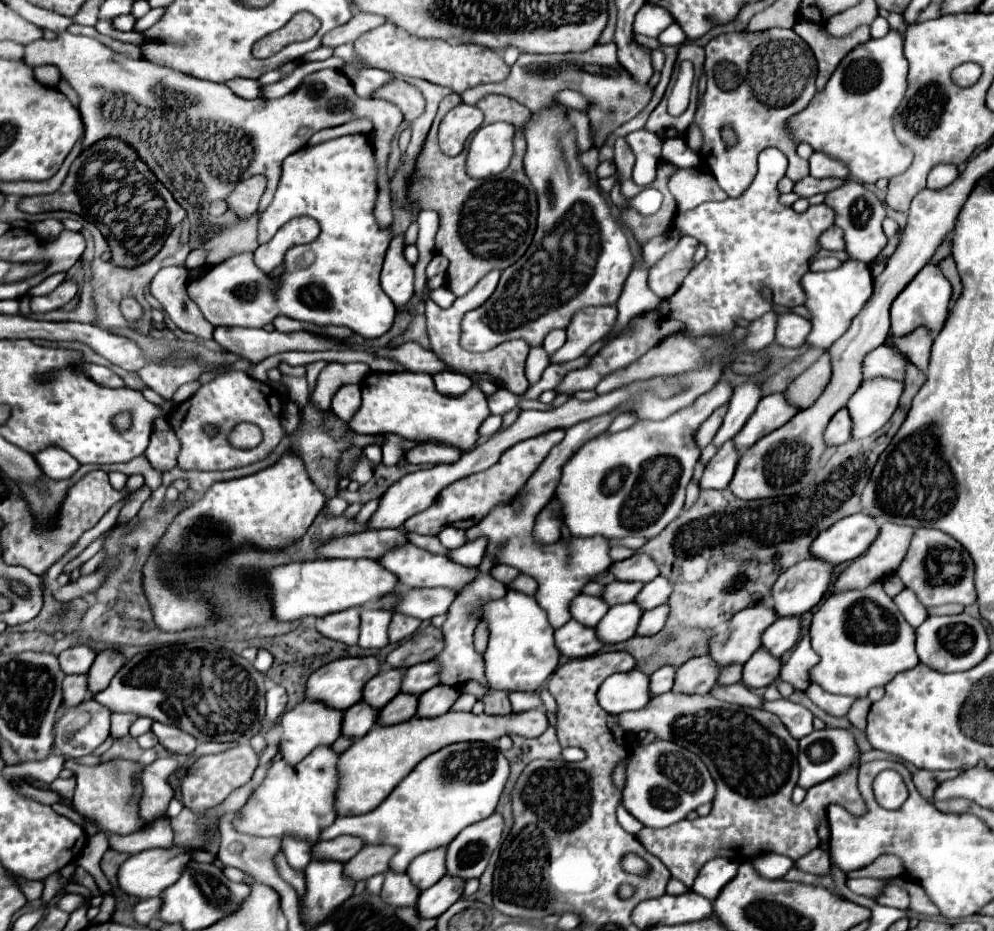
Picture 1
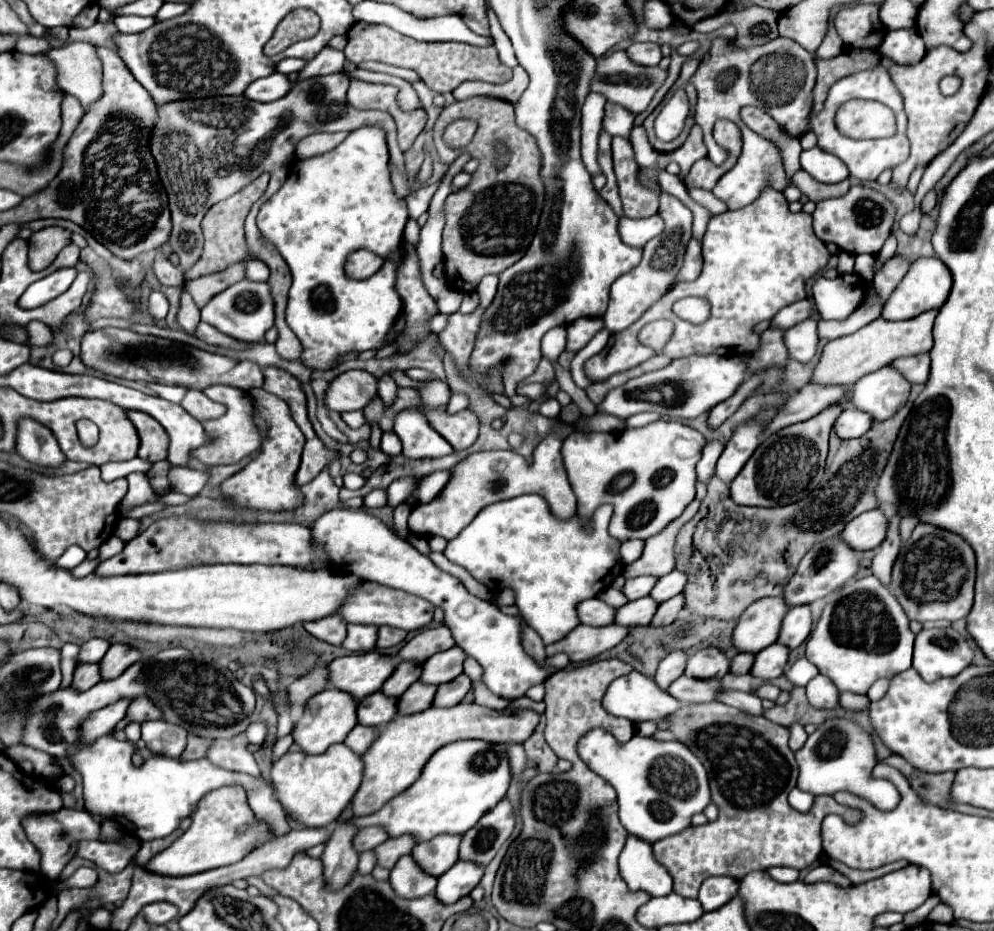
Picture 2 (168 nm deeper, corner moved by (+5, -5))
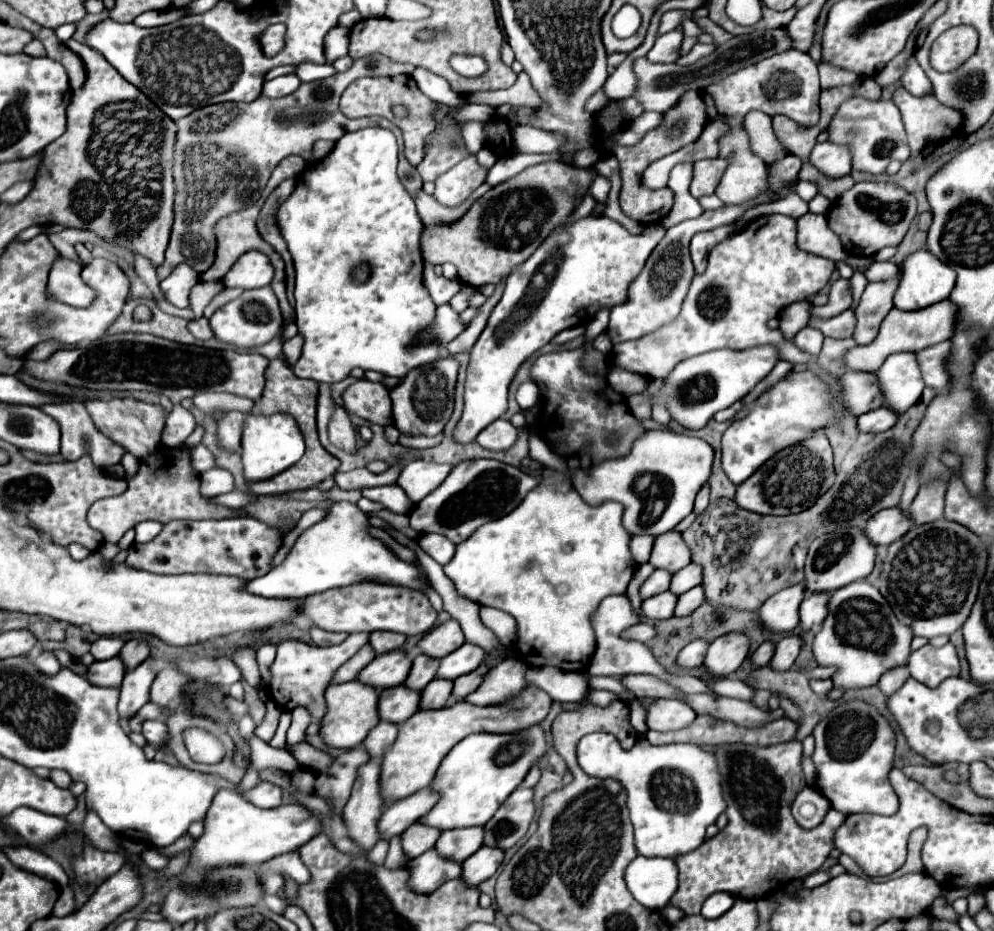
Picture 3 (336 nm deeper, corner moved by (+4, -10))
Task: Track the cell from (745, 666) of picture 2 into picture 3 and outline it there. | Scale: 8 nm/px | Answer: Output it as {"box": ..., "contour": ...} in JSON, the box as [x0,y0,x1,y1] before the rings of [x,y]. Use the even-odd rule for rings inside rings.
{"box":[751,642,773,668],"contour":[[[763,642],[763,644],[751,654],[751,664],[753,664],[753,668],[763,668],[763,666],[767,666],[769,660],[771,660],[771,656],[773,656],[773,644],[771,644],[771,642]]]}

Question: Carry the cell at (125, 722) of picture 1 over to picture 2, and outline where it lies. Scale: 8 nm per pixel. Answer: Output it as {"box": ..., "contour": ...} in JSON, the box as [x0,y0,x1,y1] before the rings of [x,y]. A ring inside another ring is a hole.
{"box":[128,695,162,723],"contour":[[[142,695],[142,697],[136,697],[136,699],[130,703],[128,717],[130,717],[132,721],[136,721],[136,723],[150,721],[150,719],[162,719],[162,709],[160,709],[148,695]]]}

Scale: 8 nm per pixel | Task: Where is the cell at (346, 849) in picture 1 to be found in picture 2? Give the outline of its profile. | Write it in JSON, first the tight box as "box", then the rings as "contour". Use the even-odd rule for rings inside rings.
{"box":[354,827,388,853],"contour":[[[362,827],[360,833],[354,839],[354,845],[362,853],[362,851],[368,851],[368,849],[378,847],[386,839],[388,839],[388,835],[386,835],[386,829],[384,827]]]}

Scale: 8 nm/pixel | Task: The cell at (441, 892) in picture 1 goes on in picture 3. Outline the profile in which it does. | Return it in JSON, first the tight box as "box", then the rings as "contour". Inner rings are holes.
{"box":[461,848,503,888],"contour":[[[479,848],[471,858],[467,858],[461,866],[461,880],[467,884],[467,888],[477,888],[483,880],[491,878],[497,870],[497,866],[503,860],[503,852],[499,848]]]}

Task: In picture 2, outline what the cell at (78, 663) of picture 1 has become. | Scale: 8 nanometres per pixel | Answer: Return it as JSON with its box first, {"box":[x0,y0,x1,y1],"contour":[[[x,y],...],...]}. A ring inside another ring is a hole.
{"box":[78,639,110,663],"contour":[[[90,639],[82,645],[80,649],[80,655],[78,655],[78,663],[98,663],[106,651],[110,649],[110,641],[106,639]]]}

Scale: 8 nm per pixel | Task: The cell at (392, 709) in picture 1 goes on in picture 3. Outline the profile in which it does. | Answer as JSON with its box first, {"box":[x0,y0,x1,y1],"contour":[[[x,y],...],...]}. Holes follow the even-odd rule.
{"box":[419,680,451,708],"contour":[[[431,680],[431,684],[427,684],[427,688],[423,688],[421,692],[419,708],[443,708],[451,696],[451,688],[451,680]]]}

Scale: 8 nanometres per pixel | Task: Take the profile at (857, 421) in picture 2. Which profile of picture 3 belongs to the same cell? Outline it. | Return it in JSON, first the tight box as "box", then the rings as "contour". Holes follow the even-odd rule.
{"box":[857,406,899,434],"contour":[[[881,406],[879,410],[871,410],[871,412],[863,414],[863,416],[859,416],[859,418],[857,418],[857,428],[859,428],[861,432],[873,432],[873,434],[885,432],[887,428],[891,428],[891,426],[895,424],[897,416],[899,416],[899,414],[895,414],[895,412],[891,412],[889,408]]]}

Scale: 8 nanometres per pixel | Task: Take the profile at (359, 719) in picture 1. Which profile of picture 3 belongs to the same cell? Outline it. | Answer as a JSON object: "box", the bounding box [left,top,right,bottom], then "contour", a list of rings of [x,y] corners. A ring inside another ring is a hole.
{"box":[377,686,419,724],"contour":[[[405,686],[381,690],[377,710],[379,710],[381,720],[401,724],[415,710],[419,710],[419,692],[409,692],[409,688]]]}

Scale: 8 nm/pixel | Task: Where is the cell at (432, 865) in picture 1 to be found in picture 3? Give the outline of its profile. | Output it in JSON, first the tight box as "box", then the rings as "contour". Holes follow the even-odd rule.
{"box":[435,828,483,862],"contour":[[[459,828],[459,830],[445,830],[441,832],[435,850],[439,852],[441,858],[453,860],[453,862],[463,862],[475,850],[483,844],[483,830],[481,828]]]}

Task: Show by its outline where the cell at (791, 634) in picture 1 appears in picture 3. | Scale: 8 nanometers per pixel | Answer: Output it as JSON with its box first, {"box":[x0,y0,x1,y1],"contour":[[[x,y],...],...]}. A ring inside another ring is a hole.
{"box":[799,592,829,632],"contour":[[[821,592],[819,596],[805,596],[799,606],[799,628],[809,632],[815,624],[821,624],[827,616],[827,600],[829,594]]]}

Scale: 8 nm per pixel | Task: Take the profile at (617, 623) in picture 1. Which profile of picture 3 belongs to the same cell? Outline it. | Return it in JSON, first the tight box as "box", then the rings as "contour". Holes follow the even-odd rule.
{"box":[641,592,677,620],"contour":[[[663,592],[663,594],[657,594],[657,596],[643,600],[641,612],[649,620],[665,620],[665,618],[673,616],[675,604],[677,604],[677,596],[671,592]]]}

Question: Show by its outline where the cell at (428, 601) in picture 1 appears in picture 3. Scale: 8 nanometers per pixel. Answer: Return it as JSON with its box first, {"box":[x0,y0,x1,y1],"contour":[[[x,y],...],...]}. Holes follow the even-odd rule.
{"box":[301,584,437,636],"contour":[[[353,584],[351,588],[333,588],[315,596],[307,596],[301,608],[315,626],[331,632],[375,632],[391,630],[405,636],[425,634],[433,628],[437,612],[423,592],[411,592],[409,588],[391,588],[387,584]]]}

